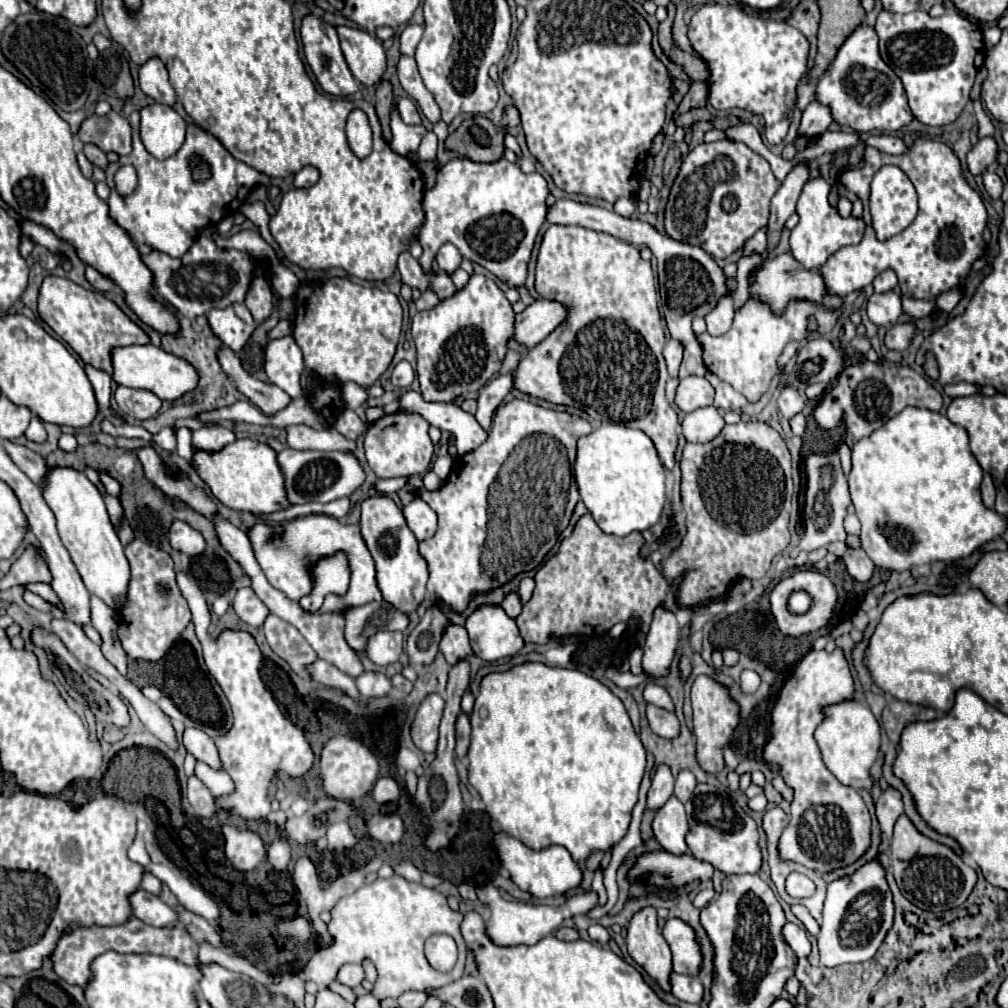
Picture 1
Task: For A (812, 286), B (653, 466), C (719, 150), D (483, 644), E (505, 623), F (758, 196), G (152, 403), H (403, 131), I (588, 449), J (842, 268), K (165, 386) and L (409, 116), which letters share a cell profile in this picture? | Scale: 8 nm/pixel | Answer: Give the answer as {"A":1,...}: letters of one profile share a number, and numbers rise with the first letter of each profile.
{"A":1,"B":2,"C":3,"D":4,"E":4,"F":3,"G":5,"H":6,"I":2,"J":7,"K":8,"L":9}

